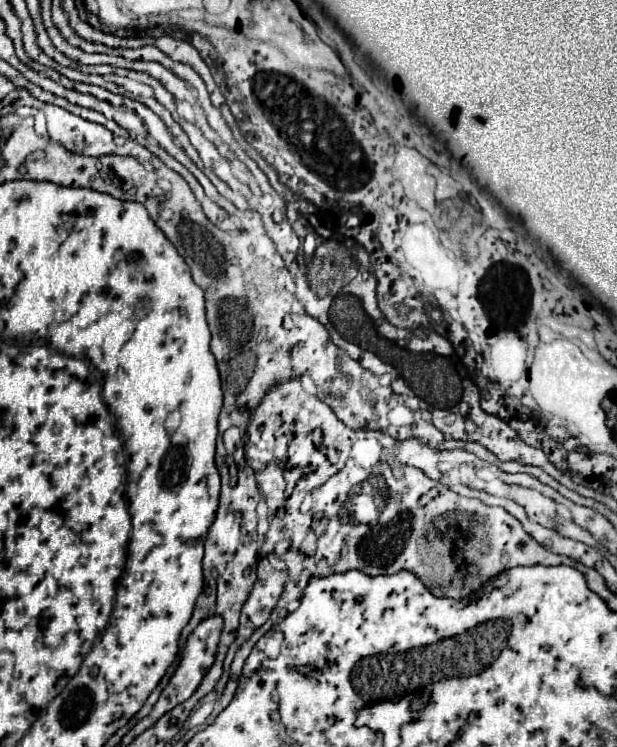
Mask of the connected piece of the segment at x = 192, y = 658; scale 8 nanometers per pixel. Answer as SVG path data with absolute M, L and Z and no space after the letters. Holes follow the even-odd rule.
M213 615L213 617L205 619L205 621L201 621L199 627L189 635L187 647L185 647L185 655L183 655L183 659L181 659L181 665L179 665L179 669L175 671L175 675L171 677L171 681L167 683L167 687L163 689L159 701L155 703L155 707L153 707L153 711L151 711L151 727L153 727L167 711L171 711L171 709L177 707L179 703L187 701L187 699L195 693L195 689L199 687L203 675L209 671L209 667L211 667L213 661L215 661L215 653L217 653L217 645L219 645L217 633L221 635L221 629L223 629L223 619L221 619L219 615ZM201 667L203 667L203 673L201 673Z

